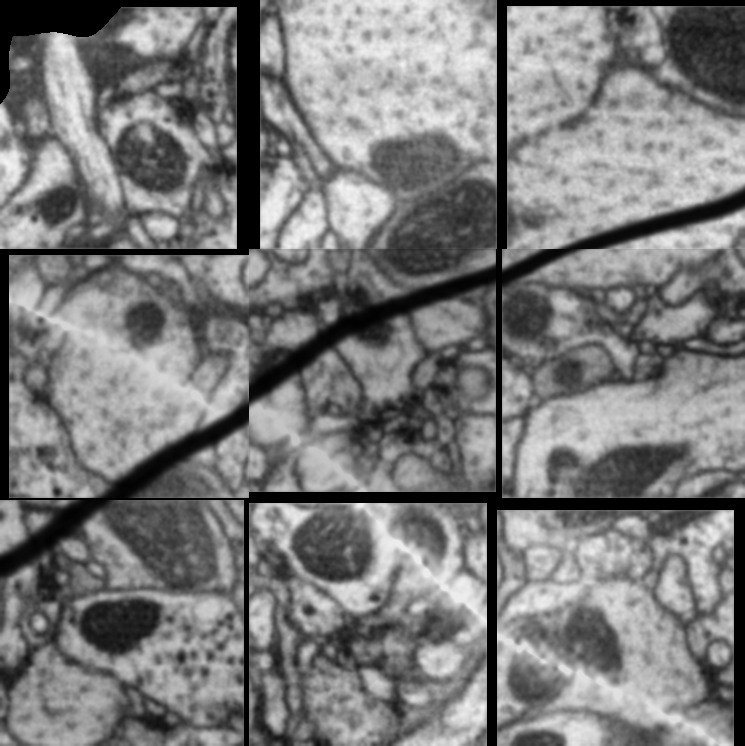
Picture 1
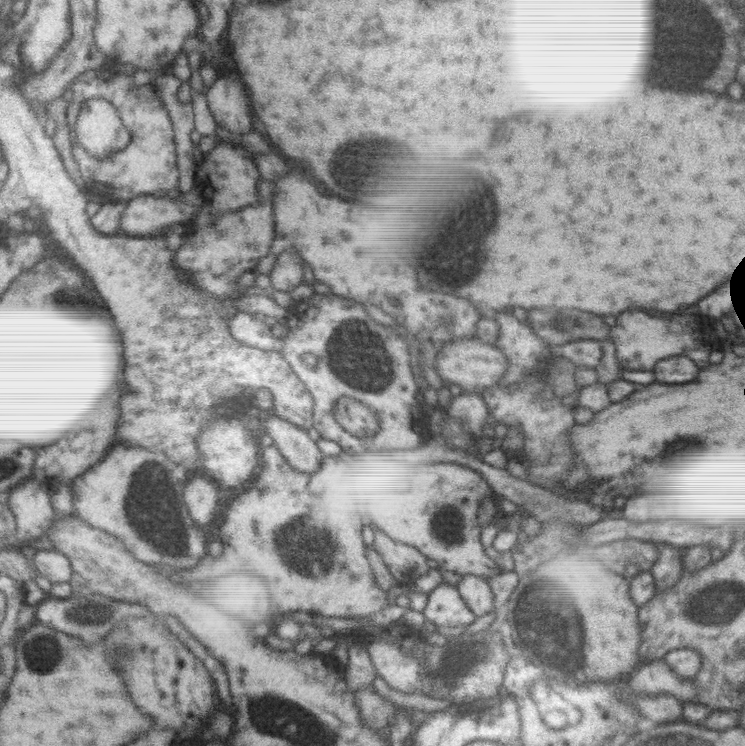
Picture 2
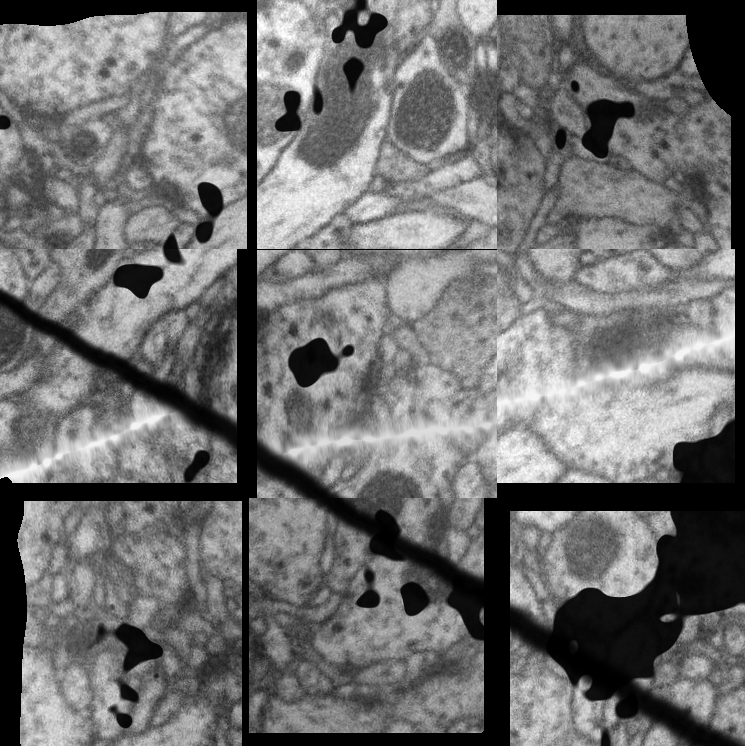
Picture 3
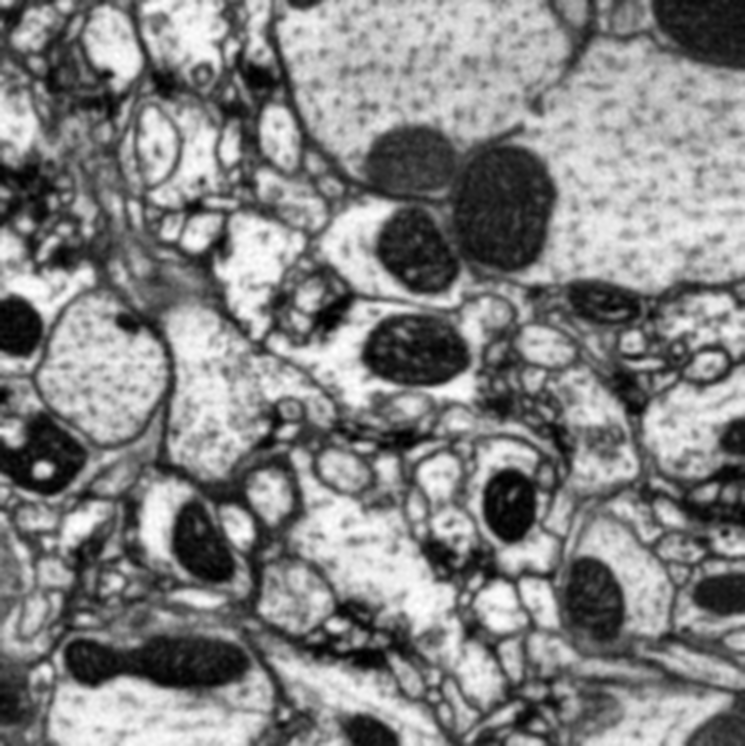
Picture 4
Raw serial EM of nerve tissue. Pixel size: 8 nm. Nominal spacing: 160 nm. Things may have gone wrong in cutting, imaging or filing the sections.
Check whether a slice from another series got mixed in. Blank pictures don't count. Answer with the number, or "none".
3

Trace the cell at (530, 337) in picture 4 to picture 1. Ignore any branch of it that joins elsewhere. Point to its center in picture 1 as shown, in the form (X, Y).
(437, 321)

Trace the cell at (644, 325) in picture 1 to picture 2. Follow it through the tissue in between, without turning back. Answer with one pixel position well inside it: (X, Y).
(639, 339)

